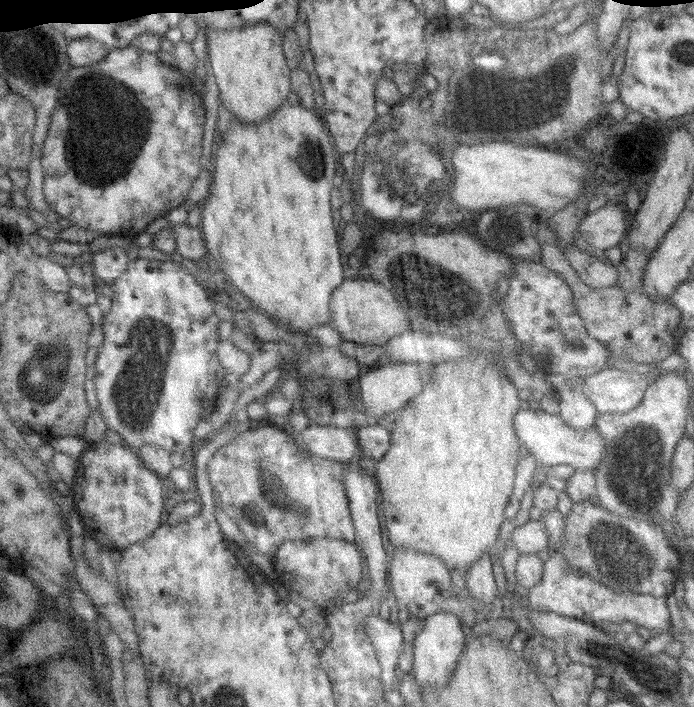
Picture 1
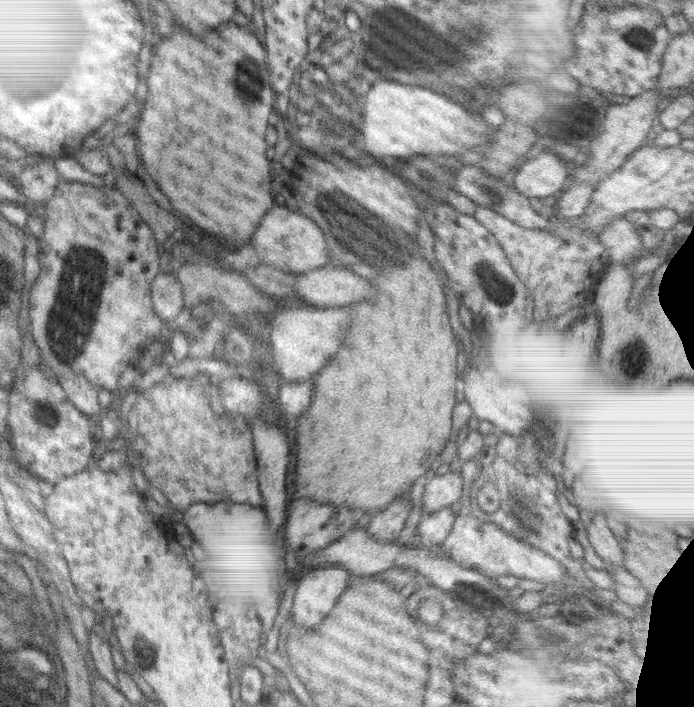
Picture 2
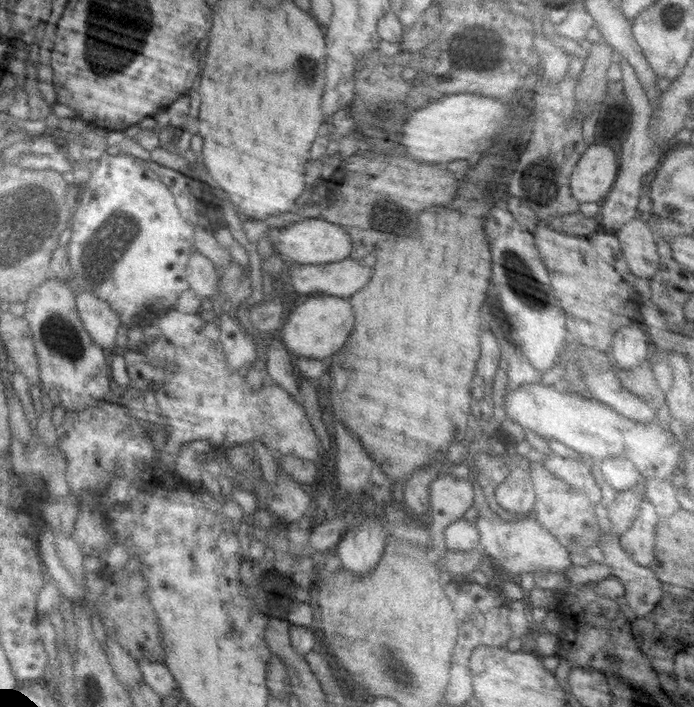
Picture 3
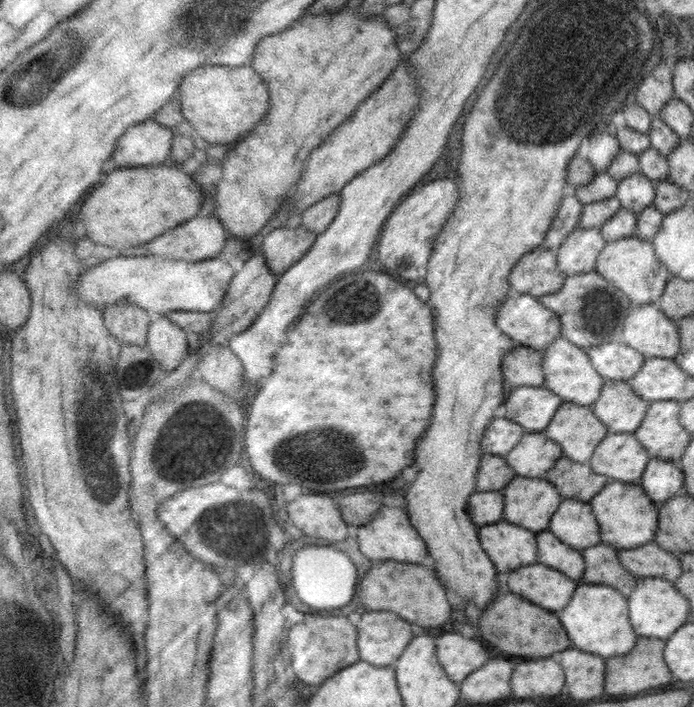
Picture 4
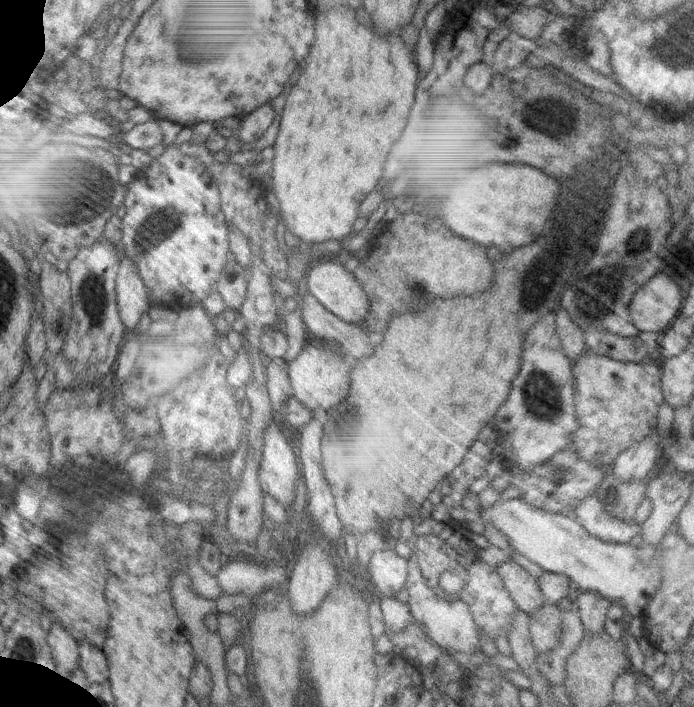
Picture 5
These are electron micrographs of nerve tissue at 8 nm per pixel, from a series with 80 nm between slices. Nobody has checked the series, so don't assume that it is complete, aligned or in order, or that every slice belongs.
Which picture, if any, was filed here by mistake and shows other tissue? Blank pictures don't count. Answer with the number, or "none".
4

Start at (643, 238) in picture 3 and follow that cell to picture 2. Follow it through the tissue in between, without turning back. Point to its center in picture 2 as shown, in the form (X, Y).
(620, 239)

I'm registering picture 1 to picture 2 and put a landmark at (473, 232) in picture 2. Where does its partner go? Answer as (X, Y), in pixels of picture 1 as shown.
(546, 283)

